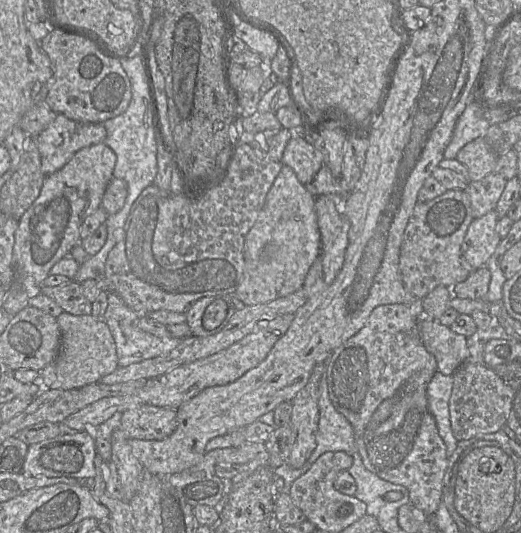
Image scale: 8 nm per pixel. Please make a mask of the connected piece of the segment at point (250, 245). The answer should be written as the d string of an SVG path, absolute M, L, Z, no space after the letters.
M283 165L254 225L246 235L244 271L233 295L246 306L268 303L290 295L303 287L305 277L320 253L315 197L299 181L294 170Z

